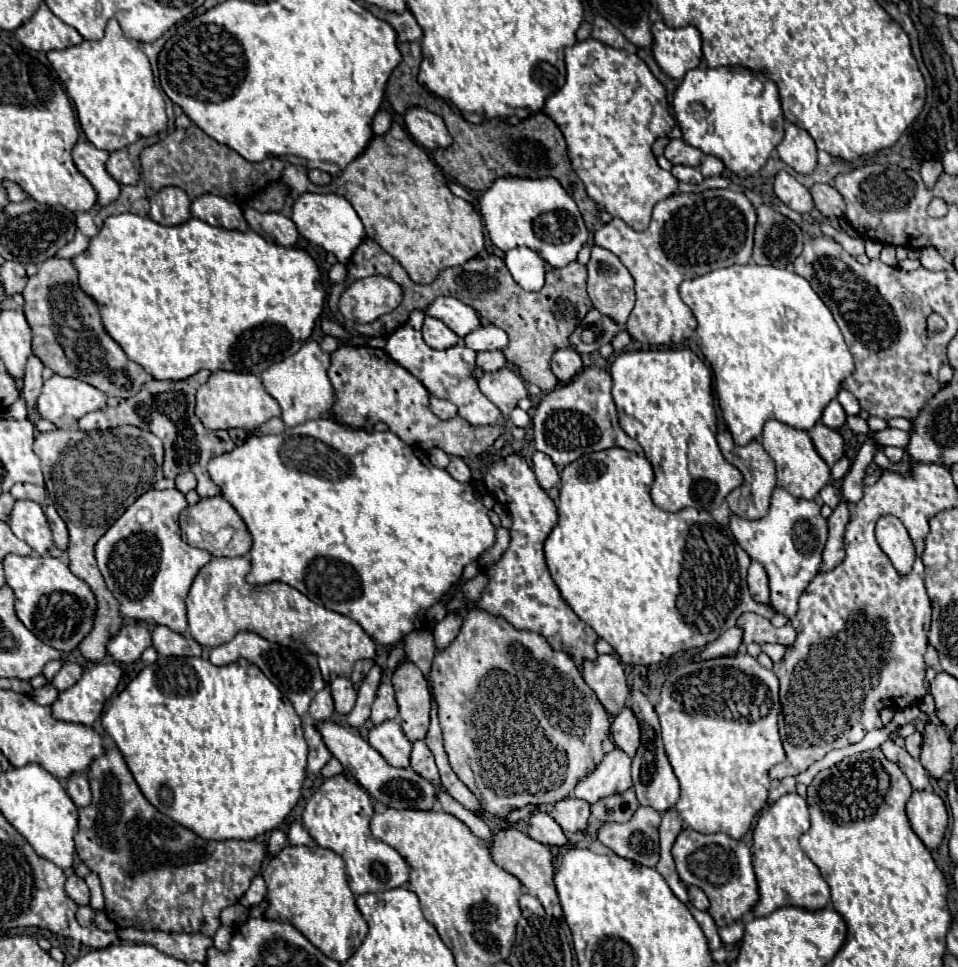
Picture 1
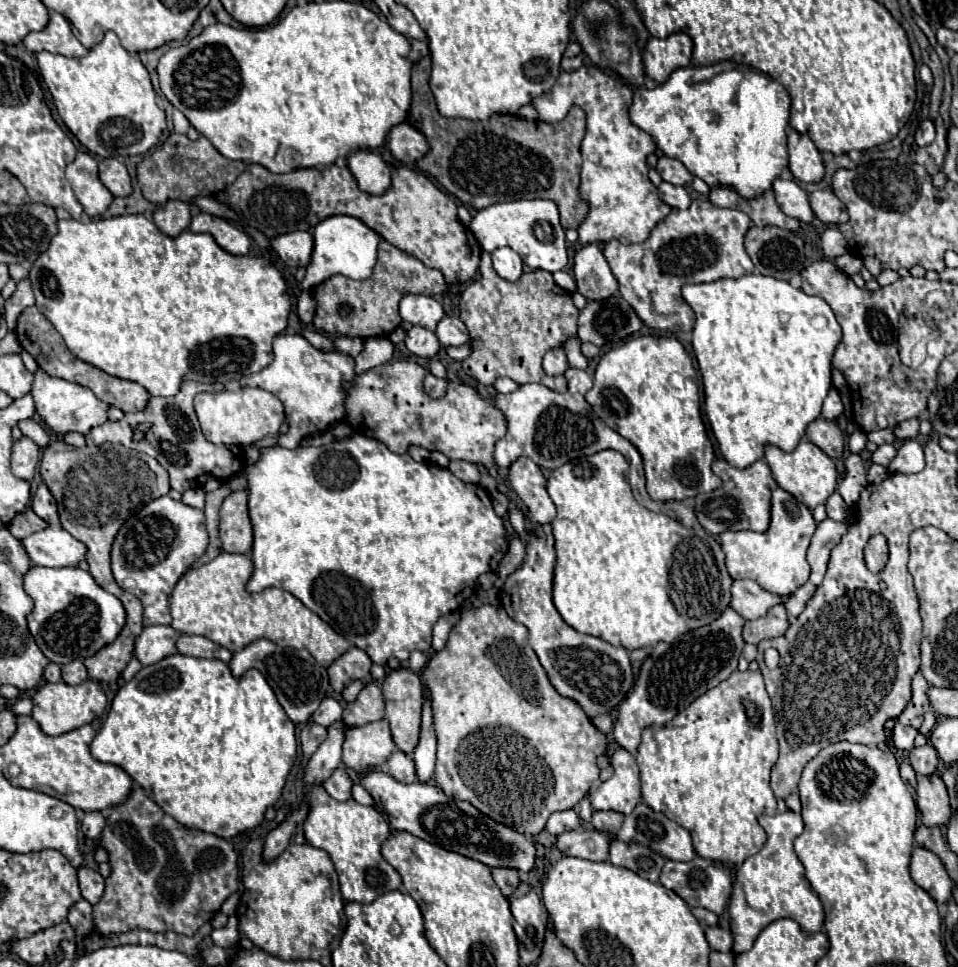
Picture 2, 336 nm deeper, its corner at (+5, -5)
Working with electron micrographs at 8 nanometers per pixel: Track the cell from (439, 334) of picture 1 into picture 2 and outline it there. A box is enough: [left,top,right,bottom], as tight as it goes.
[405,327,441,359]

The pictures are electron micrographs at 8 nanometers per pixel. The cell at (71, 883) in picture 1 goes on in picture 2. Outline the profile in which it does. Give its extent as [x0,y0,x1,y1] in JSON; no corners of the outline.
[77,867,105,905]

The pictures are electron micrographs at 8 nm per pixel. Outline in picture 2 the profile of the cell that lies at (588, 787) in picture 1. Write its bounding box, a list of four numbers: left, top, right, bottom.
[589,747,641,815]

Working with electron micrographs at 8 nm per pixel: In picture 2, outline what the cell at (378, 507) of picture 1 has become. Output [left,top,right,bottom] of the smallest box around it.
[245,435,509,665]

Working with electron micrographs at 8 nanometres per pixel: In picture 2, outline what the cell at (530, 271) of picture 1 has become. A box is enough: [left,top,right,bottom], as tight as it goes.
[491,247,523,283]

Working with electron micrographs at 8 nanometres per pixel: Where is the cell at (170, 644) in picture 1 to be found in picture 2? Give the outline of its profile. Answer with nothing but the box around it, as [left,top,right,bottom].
[175,635,231,663]

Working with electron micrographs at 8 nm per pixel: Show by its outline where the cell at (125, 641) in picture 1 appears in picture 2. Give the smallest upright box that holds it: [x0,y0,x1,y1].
[135,627,179,665]

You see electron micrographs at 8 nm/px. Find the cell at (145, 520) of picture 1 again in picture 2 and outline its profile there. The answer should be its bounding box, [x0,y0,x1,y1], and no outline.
[111,497,207,625]

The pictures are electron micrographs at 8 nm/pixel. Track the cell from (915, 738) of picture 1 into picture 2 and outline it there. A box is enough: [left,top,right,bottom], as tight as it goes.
[909,743,937,775]

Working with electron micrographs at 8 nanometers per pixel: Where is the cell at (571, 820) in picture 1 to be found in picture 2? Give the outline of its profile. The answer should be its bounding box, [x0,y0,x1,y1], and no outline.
[547,809,581,835]

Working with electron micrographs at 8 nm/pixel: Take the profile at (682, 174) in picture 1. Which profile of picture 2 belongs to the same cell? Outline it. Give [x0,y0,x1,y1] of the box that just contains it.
[659,183,691,209]

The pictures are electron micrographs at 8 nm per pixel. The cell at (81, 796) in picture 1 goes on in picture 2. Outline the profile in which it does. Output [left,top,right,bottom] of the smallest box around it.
[81,811,105,839]

